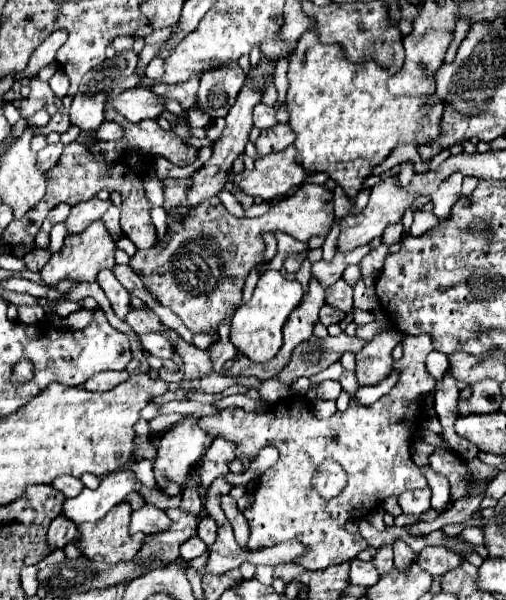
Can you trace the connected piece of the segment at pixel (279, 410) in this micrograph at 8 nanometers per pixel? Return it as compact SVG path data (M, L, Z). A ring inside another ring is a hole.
M410 335L402 339L404 355L394 363L400 371L396 385L388 395L380 397L372 405L350 405L346 411L336 411L332 417L320 421L306 407L306 401L298 395L290 395L274 403L266 413L248 413L240 407L228 407L214 417L202 417L200 425L208 429L212 437L226 437L236 445L236 458L247 456L255 459L267 446L280 451L280 459L258 481L254 501L244 509L244 517L250 525L250 549L272 547L276 543L296 539L308 547L308 551L296 559L306 569L326 569L352 561L358 551L366 549L366 541L360 535L344 531L348 519L366 517L378 503L390 495L400 495L408 489L424 489L426 479L410 457L410 437L414 433L414 421L420 419L420 399L430 393L436 380L426 369L426 357L433 351L428 335ZM326 459L334 459L348 475L344 491L332 499L322 499L312 489L312 477L318 465Z

